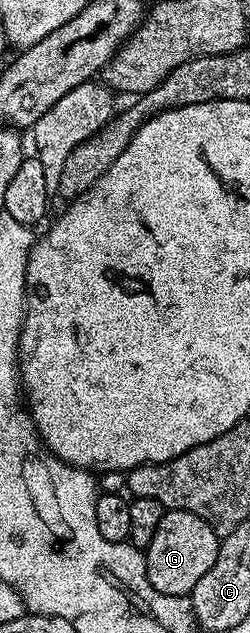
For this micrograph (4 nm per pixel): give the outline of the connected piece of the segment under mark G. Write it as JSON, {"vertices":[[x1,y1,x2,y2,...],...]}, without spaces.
{"vertices":[[164,510,161,525,157,525,153,541,149,541,145,548,149,585,153,585,157,593,190,596,197,581,201,581,201,577,213,569,220,542,217,532,205,521,201,521,201,517,188,511]]}

